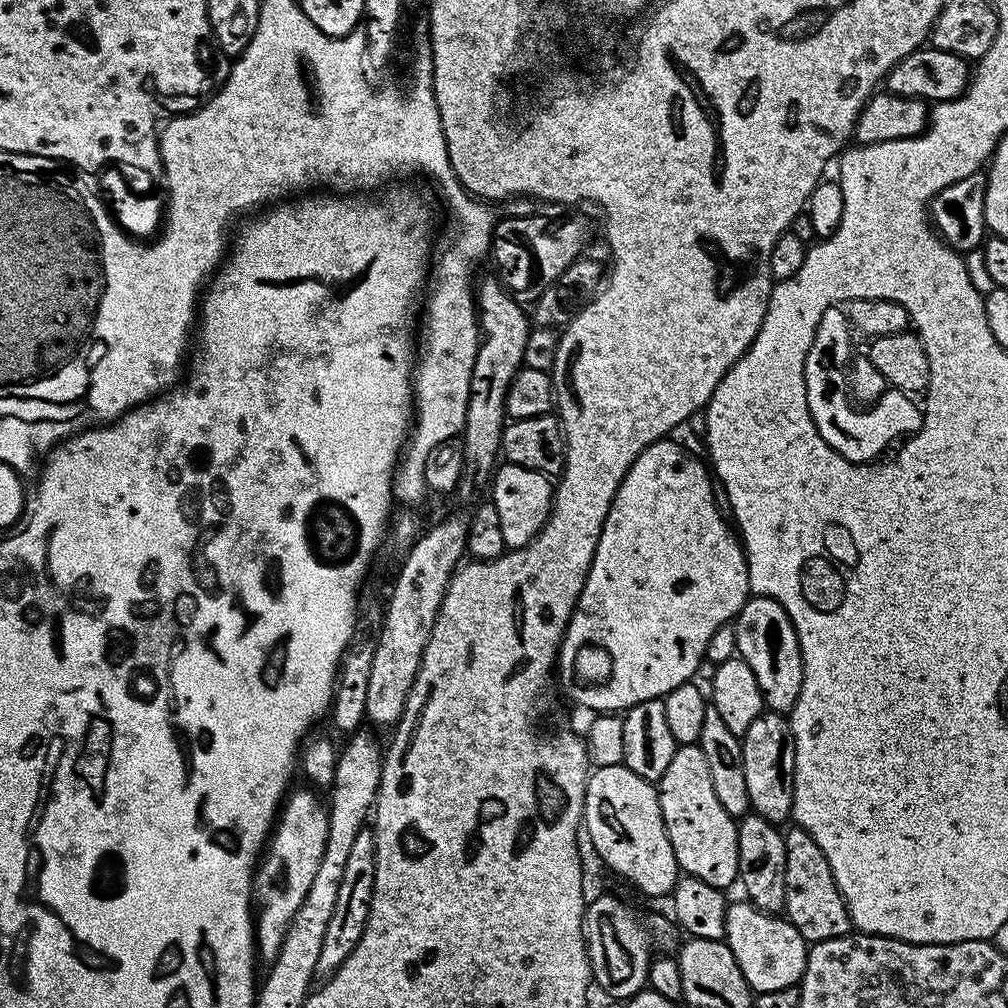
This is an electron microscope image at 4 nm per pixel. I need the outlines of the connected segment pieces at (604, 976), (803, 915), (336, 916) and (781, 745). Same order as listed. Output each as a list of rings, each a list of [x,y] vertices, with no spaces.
[[[604,894],[585,907],[584,940],[591,960],[593,981],[612,998],[627,1001],[645,989],[655,954],[673,951],[678,944],[675,923],[667,916],[638,914],[628,903]]]
[[[789,827],[784,837],[786,846],[786,902],[783,915],[802,934],[802,938],[817,944],[830,938],[849,935],[853,931],[852,919],[846,902],[834,882],[826,854],[818,850],[818,842],[806,830]]]
[[[368,826],[358,832],[354,838],[349,860],[345,863],[341,885],[338,886],[337,901],[334,902],[333,913],[330,914],[329,925],[326,926],[325,937],[322,938],[321,953],[318,954],[316,972],[319,977],[326,978],[340,968],[342,962],[353,952],[354,946],[361,940],[368,921],[369,906],[372,903],[372,888],[376,877],[376,833]]]
[[[766,710],[750,724],[741,737],[743,746],[743,769],[745,771],[746,792],[750,797],[751,811],[771,824],[780,826],[792,815],[793,808],[793,768],[796,748],[793,746],[791,721],[783,714]]]

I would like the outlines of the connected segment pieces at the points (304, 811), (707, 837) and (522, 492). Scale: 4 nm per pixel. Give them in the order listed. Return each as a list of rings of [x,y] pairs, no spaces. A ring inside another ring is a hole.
[[[293,791],[285,799],[254,877],[254,944],[259,955],[264,955],[268,962],[278,954],[286,930],[294,914],[298,914],[298,906],[302,906],[306,890],[310,890],[314,882],[314,874],[318,874],[322,850],[326,850],[328,809],[315,791],[309,791]]]
[[[699,743],[679,745],[666,766],[666,774],[658,782],[662,822],[680,864],[681,873],[702,878],[702,882],[721,890],[737,883],[740,875],[738,862],[737,821],[722,807],[714,794],[714,781],[710,779],[710,766]]]
[[[501,463],[491,477],[492,495],[490,501],[498,512],[498,526],[502,530],[505,549],[524,548],[544,529],[548,515],[552,513],[554,484],[545,473],[534,468]]]

